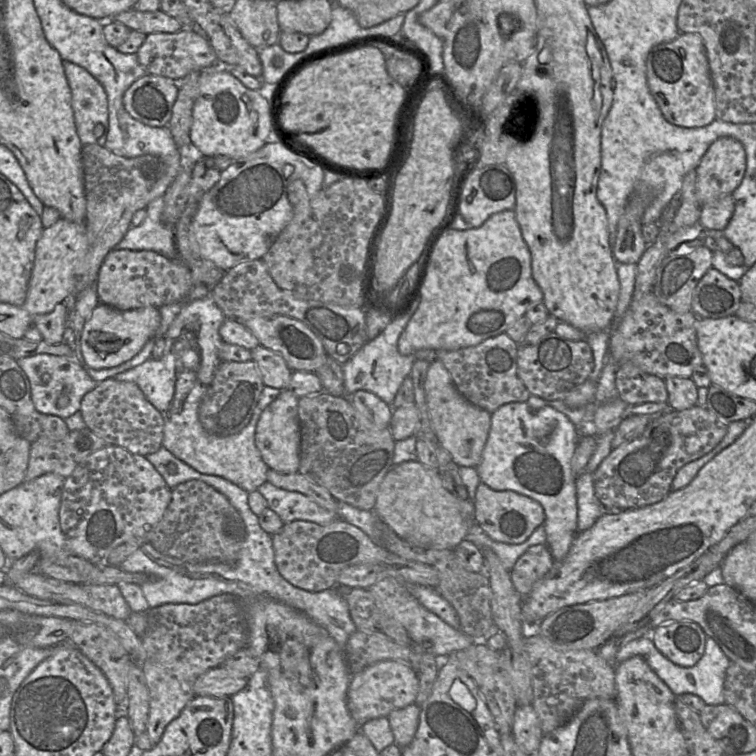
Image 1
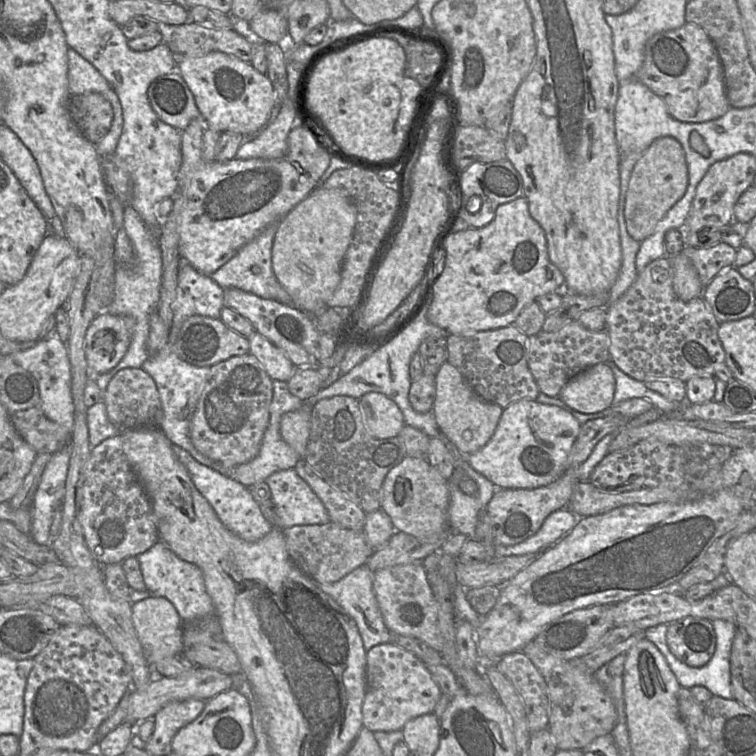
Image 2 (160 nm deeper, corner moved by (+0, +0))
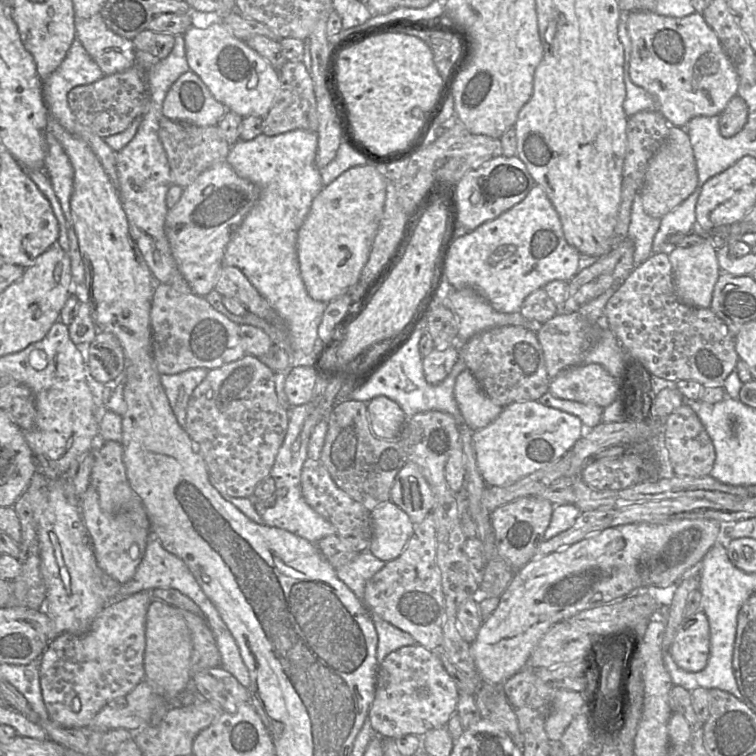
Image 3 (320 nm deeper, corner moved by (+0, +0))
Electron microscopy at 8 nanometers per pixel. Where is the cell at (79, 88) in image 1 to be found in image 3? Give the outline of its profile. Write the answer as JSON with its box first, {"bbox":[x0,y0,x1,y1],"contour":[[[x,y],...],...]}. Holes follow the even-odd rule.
{"bbox":[43,38,117,189],"contour":[[[75,38],[62,63],[43,82],[43,95],[50,117],[53,117],[67,132],[82,139],[91,148],[107,173],[110,181],[117,189],[116,153],[101,137],[93,133],[89,128],[83,126],[76,119],[68,105],[68,93],[72,88],[80,85],[91,84],[98,81],[103,76],[104,74],[97,63],[87,53],[82,44]]]}

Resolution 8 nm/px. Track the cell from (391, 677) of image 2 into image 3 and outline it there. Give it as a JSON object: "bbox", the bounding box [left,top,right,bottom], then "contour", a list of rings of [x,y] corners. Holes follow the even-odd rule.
{"bbox":[368,644,459,739],"contour":[[[418,644],[399,648],[379,664],[375,697],[368,712],[375,736],[397,739],[404,735],[423,736],[445,727],[455,713],[459,692],[444,669],[437,651]]]}

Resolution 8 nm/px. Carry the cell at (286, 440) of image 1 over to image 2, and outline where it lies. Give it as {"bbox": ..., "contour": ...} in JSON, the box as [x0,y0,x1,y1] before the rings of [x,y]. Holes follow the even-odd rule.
{"bbox":[279,402,310,460],"contour":[[[309,402],[303,408],[285,413],[280,420],[279,432],[281,438],[303,460],[310,433]]]}

